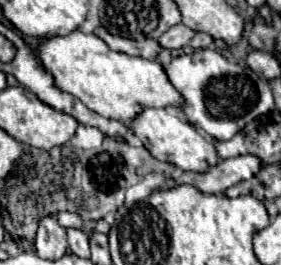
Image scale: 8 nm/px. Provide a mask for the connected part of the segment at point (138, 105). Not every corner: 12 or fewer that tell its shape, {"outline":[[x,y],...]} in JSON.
{"outline":[[72,31],[38,47],[56,87],[128,125],[182,95],[156,59]]}

